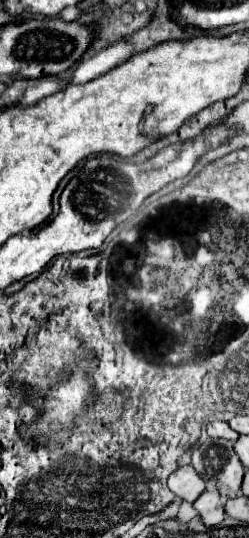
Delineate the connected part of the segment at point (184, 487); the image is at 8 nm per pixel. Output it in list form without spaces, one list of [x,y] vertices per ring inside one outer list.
[[[180,466],[168,476],[168,488],[184,502],[194,502],[204,492],[204,480],[192,466]]]

